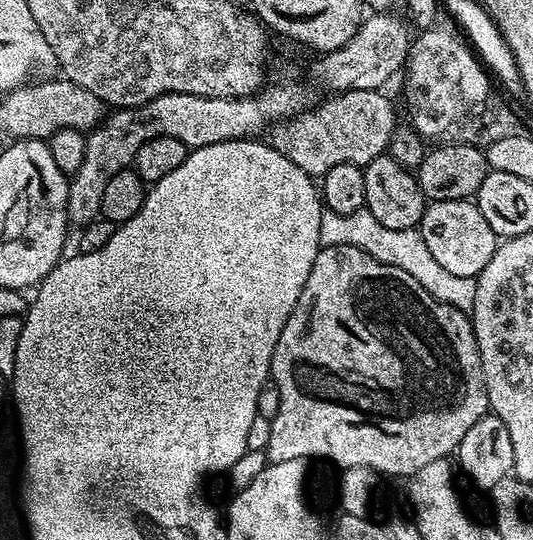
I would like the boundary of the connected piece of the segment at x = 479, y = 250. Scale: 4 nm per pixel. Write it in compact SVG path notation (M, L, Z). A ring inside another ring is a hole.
M444 200L443 202L432 202L427 205L424 216L420 223L420 233L424 236L424 244L432 251L433 258L441 264L448 272L455 276L477 279L479 272L492 260L492 252L496 252L500 241L498 234L492 232L488 220L484 220L484 212L480 212L477 201L467 200Z

